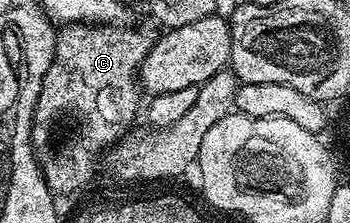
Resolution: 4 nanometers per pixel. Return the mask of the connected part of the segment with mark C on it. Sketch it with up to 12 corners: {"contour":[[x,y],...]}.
{"contour":[[57,29],[30,145],[55,194],[135,127],[155,29]]}

